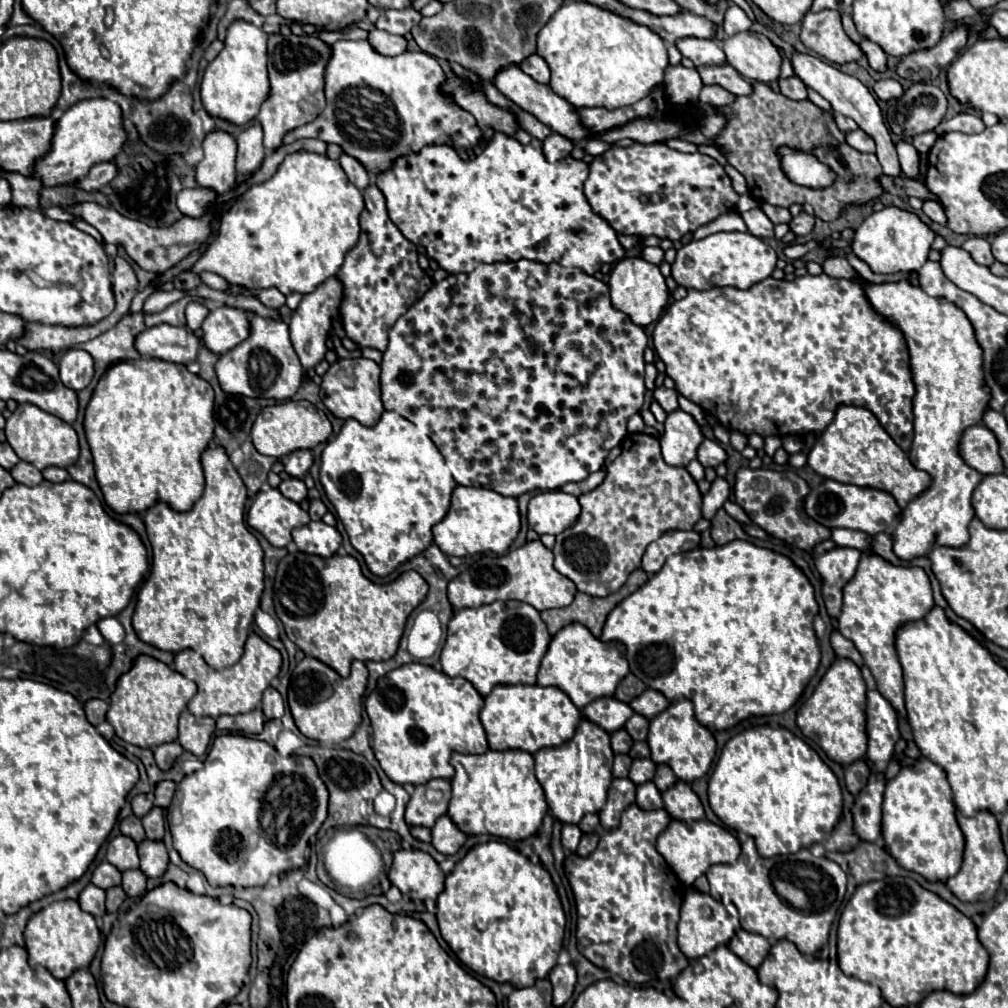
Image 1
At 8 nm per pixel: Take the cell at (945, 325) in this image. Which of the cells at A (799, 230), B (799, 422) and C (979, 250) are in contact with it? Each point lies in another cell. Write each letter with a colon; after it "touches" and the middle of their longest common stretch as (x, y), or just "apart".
A: apart
B: touches (909, 359)
C: apart

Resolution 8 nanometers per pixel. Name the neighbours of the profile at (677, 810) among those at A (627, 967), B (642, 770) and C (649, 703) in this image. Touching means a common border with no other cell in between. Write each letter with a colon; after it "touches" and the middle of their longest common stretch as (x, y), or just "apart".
A: touches (667, 813)
B: apart
C: apart

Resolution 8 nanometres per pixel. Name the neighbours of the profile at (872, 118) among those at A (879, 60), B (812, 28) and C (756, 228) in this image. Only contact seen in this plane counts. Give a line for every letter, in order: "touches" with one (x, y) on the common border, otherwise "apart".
A: apart
B: touches (823, 59)
C: apart

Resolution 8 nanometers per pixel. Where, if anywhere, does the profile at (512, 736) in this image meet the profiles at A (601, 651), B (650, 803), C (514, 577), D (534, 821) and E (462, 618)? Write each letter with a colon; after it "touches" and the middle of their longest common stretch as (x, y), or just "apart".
A: touches (561, 691)
B: apart
C: apart
D: touches (512, 749)
E: touches (510, 684)

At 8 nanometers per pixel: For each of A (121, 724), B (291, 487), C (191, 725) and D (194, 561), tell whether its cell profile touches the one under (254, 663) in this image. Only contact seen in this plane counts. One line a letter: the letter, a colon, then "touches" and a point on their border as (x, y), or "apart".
A: touches (193, 682)
B: apart
C: touches (200, 716)
D: touches (207, 663)

